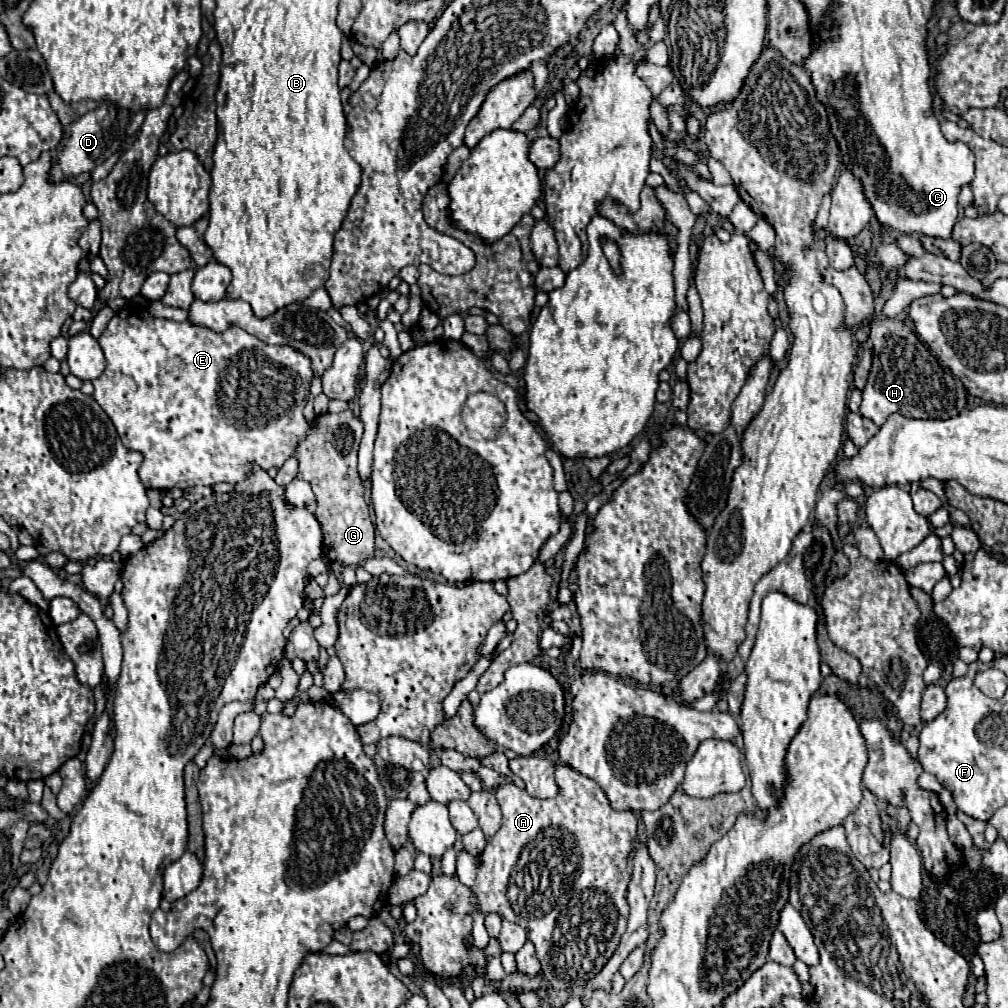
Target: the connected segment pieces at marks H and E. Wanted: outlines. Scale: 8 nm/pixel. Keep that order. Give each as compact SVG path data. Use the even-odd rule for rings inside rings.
M876 318L870 324L870 340L874 344L874 358L866 388L862 390L860 416L882 426L892 414L916 420L946 420L966 408L966 388L920 342L908 318Z
M136 304L126 306L122 310L118 310L112 320L108 322L104 334L100 336L100 348L104 352L106 358L106 370L102 372L100 378L96 378L94 384L94 400L100 404L100 408L108 414L108 418L114 422L116 432L122 440L122 444L128 450L138 450L144 456L144 462L138 470L142 484L148 490L172 490L172 488L192 488L192 486L214 486L218 482L230 482L230 484L240 484L240 480L244 480L246 476L252 474L252 466L258 464L262 470L270 470L270 468L282 468L282 464L294 456L296 446L300 444L300 440L304 440L306 432L308 432L308 422L304 418L304 406L308 402L308 394L310 394L310 382L312 382L312 360L308 360L308 356L304 356L302 352L296 352L296 348L292 346L272 346L272 344L264 344L260 338L244 332L242 328L228 328L226 332L218 334L212 332L208 328L200 328L194 324L186 324L186 322L172 322L172 320L158 320L152 318L148 314L146 308L140 308ZM246 354L246 380L242 380L242 376L234 376L234 372L230 372L230 366L234 366L236 362L242 360L242 356Z

